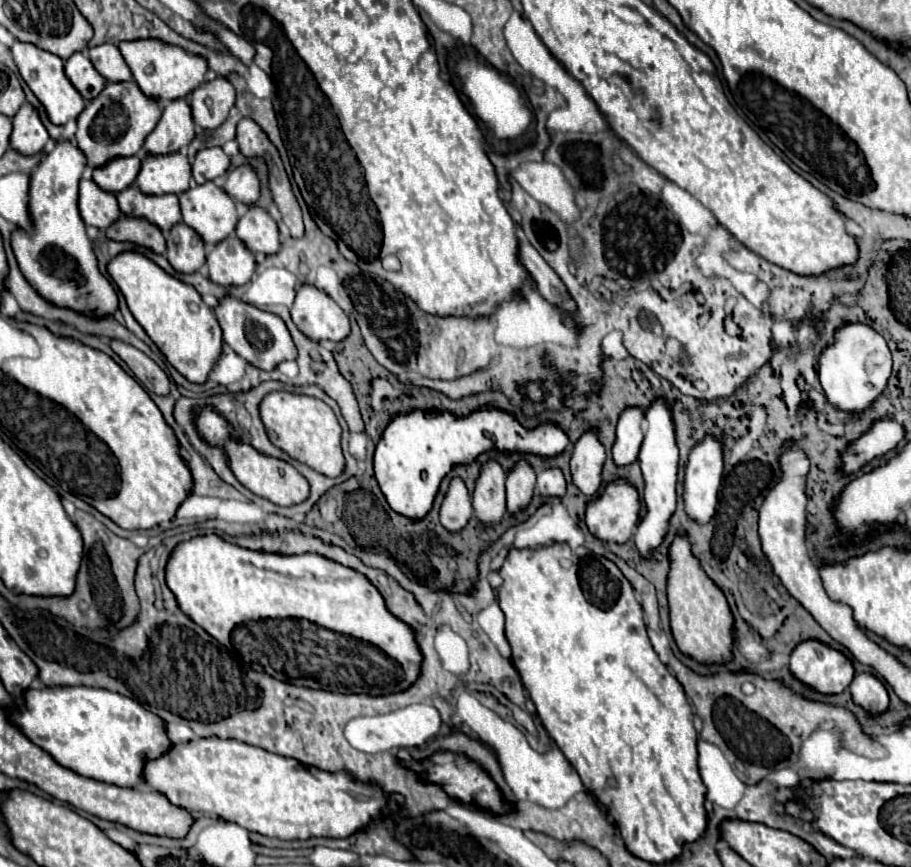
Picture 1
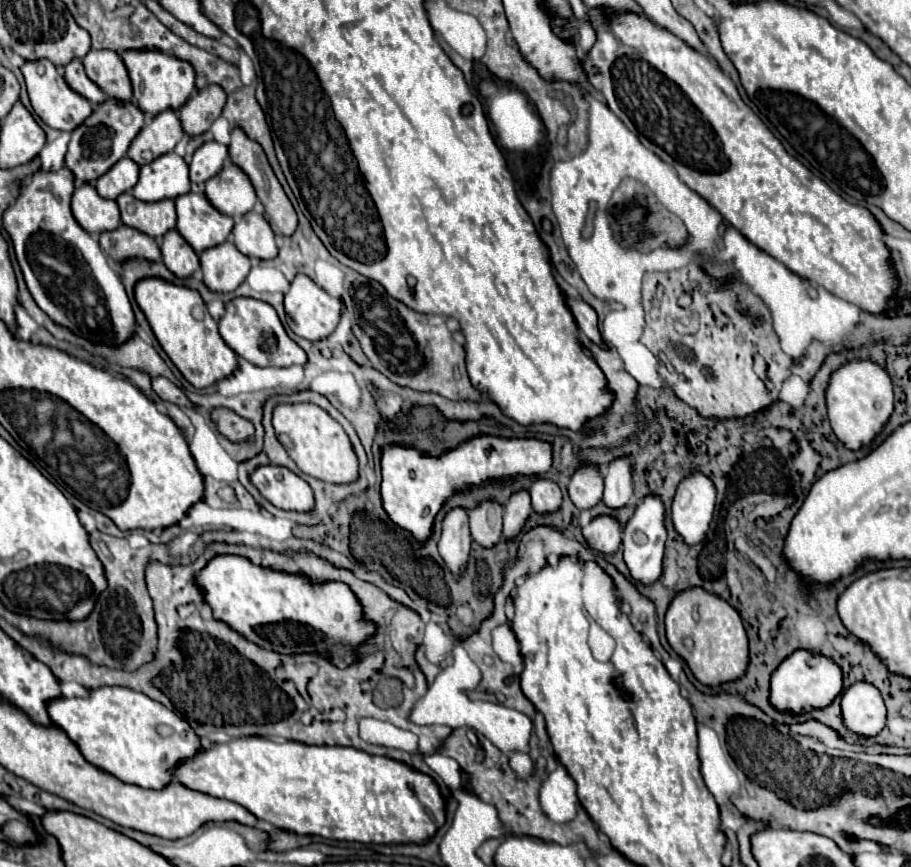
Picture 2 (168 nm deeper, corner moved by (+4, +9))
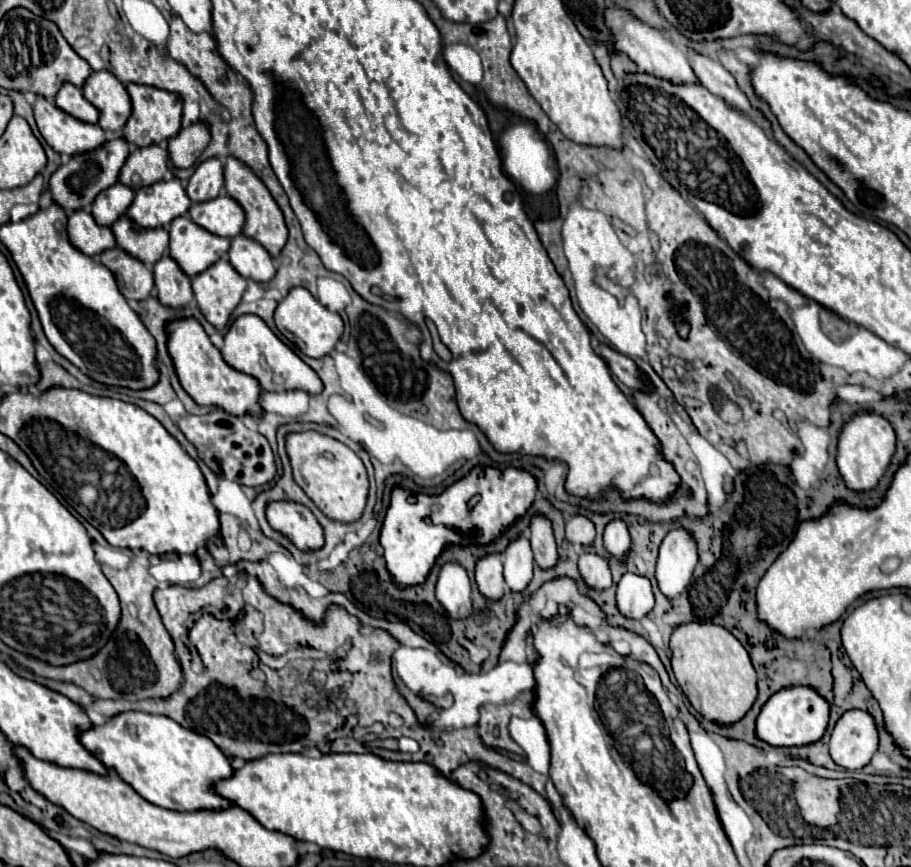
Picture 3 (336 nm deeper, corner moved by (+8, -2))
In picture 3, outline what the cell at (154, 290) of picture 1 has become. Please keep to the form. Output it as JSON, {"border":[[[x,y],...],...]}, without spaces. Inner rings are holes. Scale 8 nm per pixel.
{"border":[[[179,318],[179,320],[169,320],[165,324],[167,332],[167,352],[173,360],[175,372],[179,376],[179,382],[183,390],[203,406],[221,406],[225,412],[239,416],[239,414],[257,414],[261,412],[257,404],[259,396],[259,382],[243,374],[235,368],[231,368],[223,358],[221,352],[211,344],[207,332],[195,318]]]}

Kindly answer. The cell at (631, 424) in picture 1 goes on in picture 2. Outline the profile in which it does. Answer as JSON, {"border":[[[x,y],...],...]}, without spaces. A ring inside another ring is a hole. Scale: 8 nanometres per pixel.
{"border":[[[621,457],[615,459],[605,473],[603,503],[609,509],[623,509],[625,505],[629,505],[631,497],[633,497],[633,483],[631,483],[629,459]]]}

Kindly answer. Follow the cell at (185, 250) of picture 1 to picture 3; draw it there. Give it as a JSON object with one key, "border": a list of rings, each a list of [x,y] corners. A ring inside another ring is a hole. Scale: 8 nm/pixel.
{"border":[[[163,256],[153,266],[157,296],[163,304],[173,308],[183,308],[193,300],[191,278],[181,270],[181,266],[171,258]]]}

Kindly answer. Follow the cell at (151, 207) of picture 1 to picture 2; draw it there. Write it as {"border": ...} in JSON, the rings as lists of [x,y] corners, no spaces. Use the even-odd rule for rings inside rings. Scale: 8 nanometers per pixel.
{"border":[[[123,193],[117,197],[117,205],[121,211],[121,223],[147,233],[149,237],[161,239],[167,231],[175,229],[177,215],[175,203],[171,199],[157,203],[143,203],[135,199],[131,193]]]}

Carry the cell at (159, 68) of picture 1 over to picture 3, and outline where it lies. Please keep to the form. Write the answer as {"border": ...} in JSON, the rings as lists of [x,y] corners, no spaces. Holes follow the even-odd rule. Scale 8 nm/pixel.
{"border":[[[127,84],[127,92],[133,102],[131,118],[125,124],[123,136],[131,140],[135,146],[147,146],[147,144],[159,144],[171,136],[175,136],[181,130],[181,112],[183,112],[183,98],[175,92],[167,92],[155,86],[145,84]]]}

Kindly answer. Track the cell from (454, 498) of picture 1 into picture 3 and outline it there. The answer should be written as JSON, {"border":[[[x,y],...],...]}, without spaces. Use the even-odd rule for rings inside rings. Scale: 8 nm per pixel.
{"border":[[[445,562],[437,580],[437,596],[449,616],[463,618],[471,614],[471,582],[467,570],[457,562]]]}

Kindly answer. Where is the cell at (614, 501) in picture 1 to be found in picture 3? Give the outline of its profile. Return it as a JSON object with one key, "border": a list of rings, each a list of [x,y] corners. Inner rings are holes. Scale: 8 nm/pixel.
{"border":[[[581,554],[579,556],[579,570],[581,576],[585,578],[585,582],[591,588],[609,588],[611,586],[611,570],[609,570],[609,562],[599,556],[599,554]]]}

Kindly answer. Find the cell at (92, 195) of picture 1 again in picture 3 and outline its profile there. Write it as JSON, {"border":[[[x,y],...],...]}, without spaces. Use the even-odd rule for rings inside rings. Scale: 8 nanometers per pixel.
{"border":[[[75,210],[67,220],[67,236],[75,248],[87,256],[97,256],[107,248],[115,248],[115,236],[109,226],[99,226],[85,210]]]}

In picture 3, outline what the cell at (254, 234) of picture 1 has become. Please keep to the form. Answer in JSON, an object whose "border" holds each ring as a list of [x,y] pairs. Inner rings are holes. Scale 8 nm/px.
{"border":[[[237,234],[235,238],[231,238],[229,262],[243,278],[269,282],[275,276],[271,254],[261,244],[255,244],[255,240],[247,238],[245,234]]]}

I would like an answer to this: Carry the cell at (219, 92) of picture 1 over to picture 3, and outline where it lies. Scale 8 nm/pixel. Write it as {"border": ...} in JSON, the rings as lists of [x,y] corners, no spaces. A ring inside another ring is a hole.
{"border":[[[199,120],[193,122],[187,128],[181,128],[177,136],[169,138],[169,158],[177,168],[189,168],[197,160],[197,156],[203,152],[203,148],[209,144],[211,132],[209,124]]]}

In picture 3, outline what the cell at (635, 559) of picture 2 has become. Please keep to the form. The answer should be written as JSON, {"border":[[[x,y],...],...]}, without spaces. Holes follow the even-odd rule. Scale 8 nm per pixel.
{"border":[[[625,572],[617,584],[617,608],[629,618],[643,618],[655,604],[651,580],[643,574]]]}

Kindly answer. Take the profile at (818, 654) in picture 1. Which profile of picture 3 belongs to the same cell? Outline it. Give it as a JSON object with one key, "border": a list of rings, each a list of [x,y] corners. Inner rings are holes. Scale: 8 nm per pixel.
{"border":[[[787,686],[775,692],[757,716],[757,736],[771,746],[801,746],[819,740],[827,728],[829,702],[811,686]]]}

